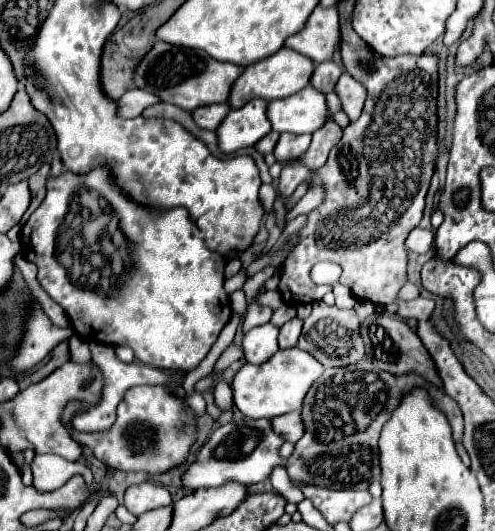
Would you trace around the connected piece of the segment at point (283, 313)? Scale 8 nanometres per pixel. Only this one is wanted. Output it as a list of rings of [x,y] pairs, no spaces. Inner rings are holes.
[[[289,306],[277,308],[277,310],[273,312],[271,324],[275,324],[275,326],[283,326],[283,322],[287,322],[289,318],[295,318],[295,316],[297,316],[297,310],[295,310],[295,308],[289,308]]]

